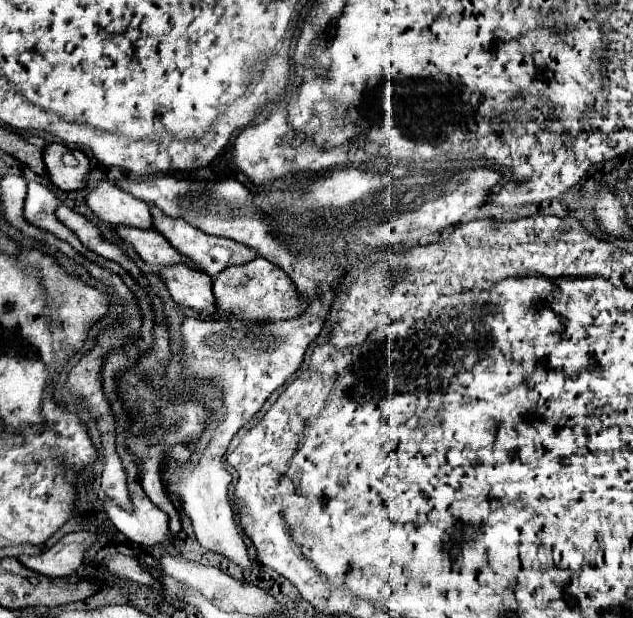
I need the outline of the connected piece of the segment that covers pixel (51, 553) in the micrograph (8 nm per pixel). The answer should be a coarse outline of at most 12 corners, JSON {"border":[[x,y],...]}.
{"border":[[89,532],[63,536],[39,556],[19,556],[29,570],[67,578],[95,542]]}

